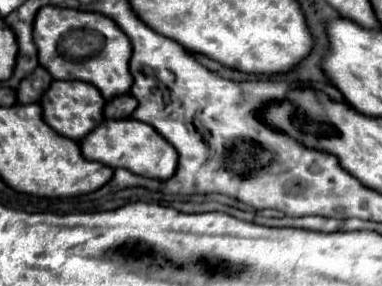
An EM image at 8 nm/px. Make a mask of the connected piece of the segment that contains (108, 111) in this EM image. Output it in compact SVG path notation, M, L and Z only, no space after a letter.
M127 93L119 95L119 97L113 97L105 103L103 107L103 113L105 113L105 119L125 119L129 117L129 113L133 113L137 107L137 99Z

